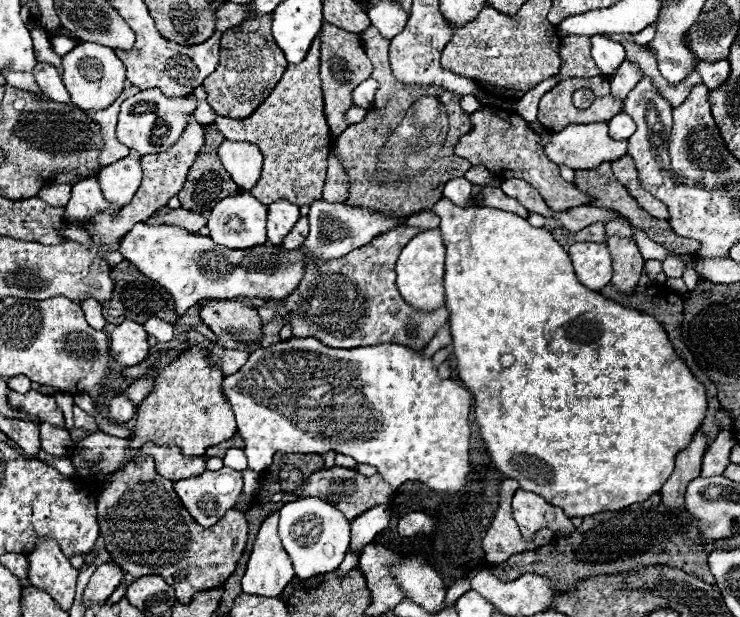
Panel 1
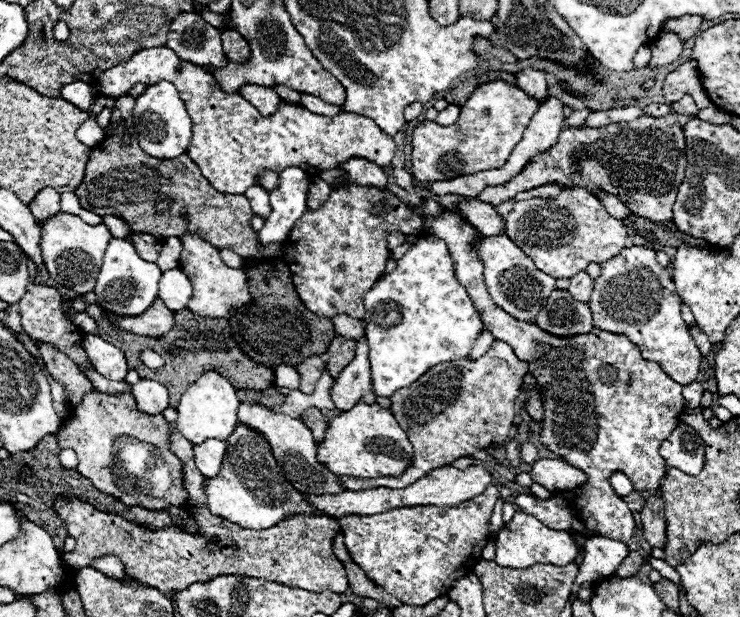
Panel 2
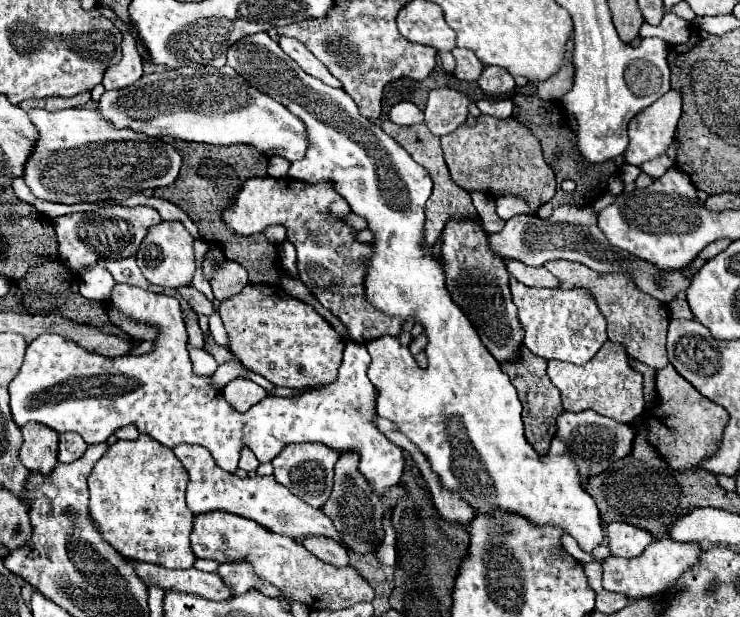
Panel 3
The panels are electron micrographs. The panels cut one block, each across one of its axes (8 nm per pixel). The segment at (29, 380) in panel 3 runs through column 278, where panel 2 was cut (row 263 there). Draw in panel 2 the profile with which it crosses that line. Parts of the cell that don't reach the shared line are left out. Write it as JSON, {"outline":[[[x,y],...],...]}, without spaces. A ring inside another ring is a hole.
{"outline":[[[430,234],[420,236],[418,242],[412,246],[412,250],[398,260],[396,270],[384,274],[384,278],[380,278],[370,288],[370,292],[364,296],[364,306],[366,306],[364,322],[366,322],[368,346],[370,346],[368,358],[372,366],[372,384],[378,396],[392,396],[396,390],[410,386],[428,368],[440,362],[466,358],[478,334],[482,332],[480,316],[474,310],[466,288],[454,278],[454,266],[448,256],[446,242]]]}

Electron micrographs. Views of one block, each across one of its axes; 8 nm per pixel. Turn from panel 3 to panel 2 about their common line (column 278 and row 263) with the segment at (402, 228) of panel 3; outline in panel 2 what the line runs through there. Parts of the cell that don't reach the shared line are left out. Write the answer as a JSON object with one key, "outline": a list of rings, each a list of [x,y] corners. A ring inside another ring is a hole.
{"outline":[[[58,212],[50,220],[40,220],[42,224],[42,256],[48,264],[46,270],[52,280],[56,280],[60,286],[66,286],[74,290],[76,294],[86,294],[94,290],[98,272],[102,268],[102,260],[106,254],[106,248],[112,240],[112,232],[106,224],[90,226],[82,222],[78,216],[70,216],[64,212]]]}

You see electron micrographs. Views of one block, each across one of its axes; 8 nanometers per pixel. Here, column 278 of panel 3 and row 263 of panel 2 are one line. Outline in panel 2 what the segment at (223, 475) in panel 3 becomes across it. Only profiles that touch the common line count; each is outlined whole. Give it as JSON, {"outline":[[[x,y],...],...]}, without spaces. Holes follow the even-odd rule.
{"outline":[[[506,234],[484,238],[478,254],[484,262],[484,282],[492,300],[498,302],[498,306],[504,308],[516,320],[534,322],[534,318],[546,304],[550,292],[556,290],[554,288],[556,280],[550,274],[540,272],[530,260],[530,256],[526,256]]]}

